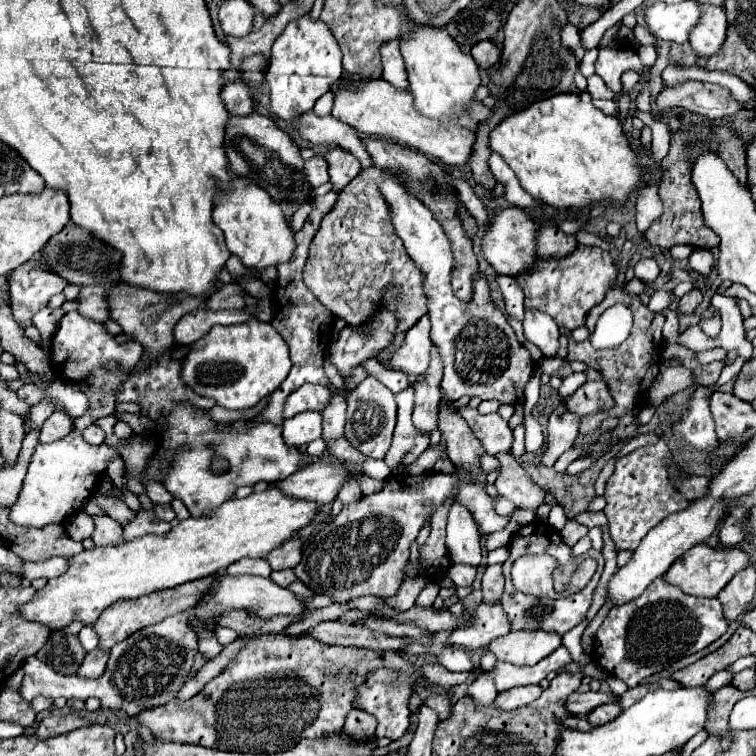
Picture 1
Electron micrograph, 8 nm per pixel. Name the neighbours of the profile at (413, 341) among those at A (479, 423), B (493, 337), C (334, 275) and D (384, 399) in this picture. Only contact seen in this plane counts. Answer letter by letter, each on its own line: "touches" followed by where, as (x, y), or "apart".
A: apart
B: touches (430, 330)
C: touches (405, 336)
D: apart

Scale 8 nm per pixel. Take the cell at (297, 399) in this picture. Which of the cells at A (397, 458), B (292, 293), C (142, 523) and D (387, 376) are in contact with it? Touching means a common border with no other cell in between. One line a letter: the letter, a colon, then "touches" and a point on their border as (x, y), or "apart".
A: apart
B: touches (296, 389)
C: apart
D: apart

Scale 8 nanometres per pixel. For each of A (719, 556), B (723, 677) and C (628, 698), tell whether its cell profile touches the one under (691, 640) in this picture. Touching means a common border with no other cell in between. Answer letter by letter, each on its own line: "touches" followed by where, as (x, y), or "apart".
A: touches (684, 591)
B: apart
C: touches (637, 684)

